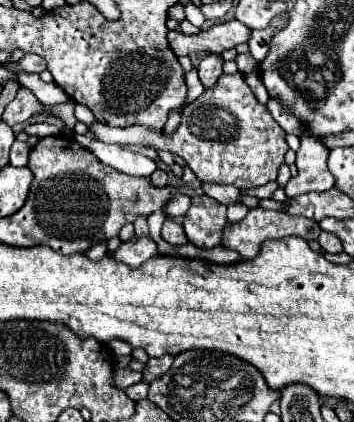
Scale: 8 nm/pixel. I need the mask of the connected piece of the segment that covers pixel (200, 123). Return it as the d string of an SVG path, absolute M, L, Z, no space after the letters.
M241 72L221 74L217 86L207 88L195 102L181 110L181 124L173 136L149 132L149 128L111 128L101 122L89 130L109 144L149 144L155 150L169 150L181 156L201 182L233 184L239 190L263 186L277 178L277 170L289 150L283 128L257 102Z

